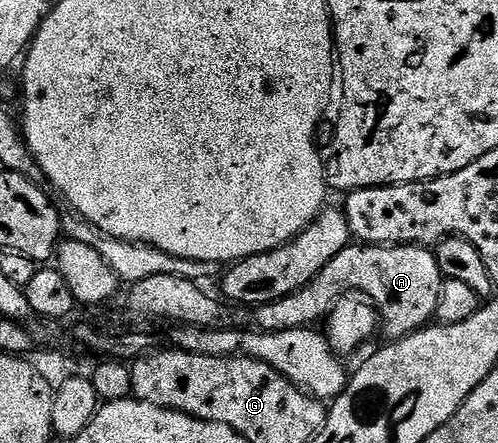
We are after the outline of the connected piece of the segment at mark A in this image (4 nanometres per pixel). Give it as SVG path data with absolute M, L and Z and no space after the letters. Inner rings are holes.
M352 243L344 247L306 287L291 293L288 297L283 297L280 301L271 301L267 305L258 306L254 310L256 321L254 321L254 324L265 333L314 326L316 324L314 321L320 320L319 322L322 322L331 310L336 308L338 301L335 300L346 289L356 289L357 292L372 297L372 299L367 299L373 302L374 308L377 310L378 320L381 322L381 333L383 329L387 339L408 337L410 333L415 333L418 329L424 328L434 318L444 280L443 273L438 267L438 261L430 248L421 245L365 245Z

